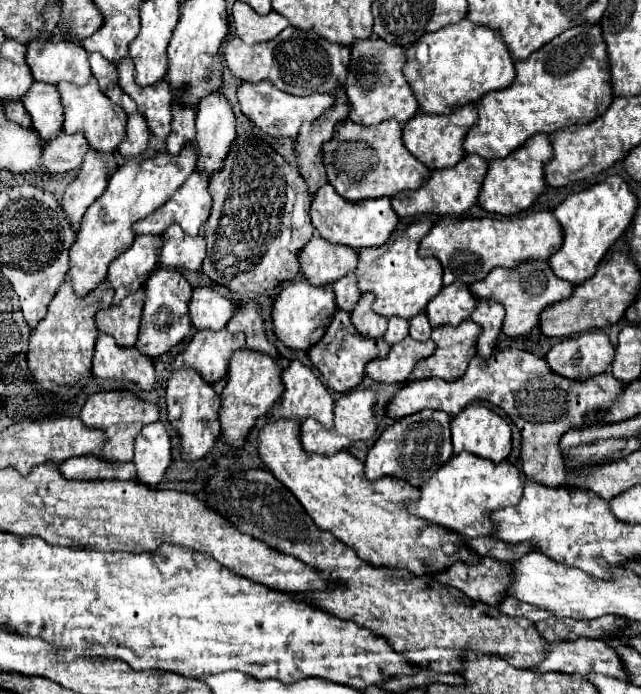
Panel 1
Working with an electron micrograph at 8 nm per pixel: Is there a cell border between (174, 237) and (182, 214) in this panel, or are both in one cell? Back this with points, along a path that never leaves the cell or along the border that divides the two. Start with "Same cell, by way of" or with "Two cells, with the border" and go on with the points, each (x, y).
Two cells, with the border (161, 236), (173, 224), (178, 224), (184, 230), (184, 233), (188, 235), (198, 236), (199, 234)

